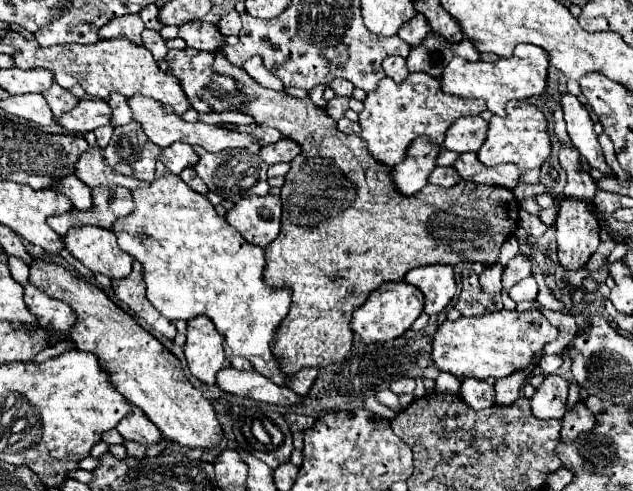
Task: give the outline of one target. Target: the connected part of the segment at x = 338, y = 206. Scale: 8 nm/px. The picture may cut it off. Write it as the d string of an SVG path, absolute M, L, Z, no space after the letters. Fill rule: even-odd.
M221 48L215 52L213 70L239 80L247 96L241 112L251 114L259 126L277 128L283 136L301 142L303 148L299 158L291 162L291 170L285 174L285 184L281 188L281 234L265 248L265 282L269 286L289 286L293 290L291 310L279 324L273 342L285 374L295 374L311 366L325 368L333 360L345 358L353 346L351 316L359 306L363 306L367 296L381 286L381 282L403 280L409 270L429 264L495 264L503 242L517 230L519 206L511 190L461 180L453 188L429 184L419 194L405 196L395 188L391 168L371 158L365 140L357 134L343 134L337 128L337 122L325 114L323 108L317 108L309 98L301 100L285 92L259 86L251 76L247 76L245 70L231 66L227 58L223 58Z

